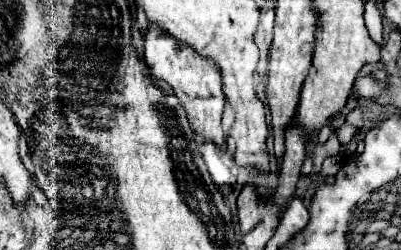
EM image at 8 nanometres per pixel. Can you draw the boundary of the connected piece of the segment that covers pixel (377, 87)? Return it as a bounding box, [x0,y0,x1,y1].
[347,75,385,101]

